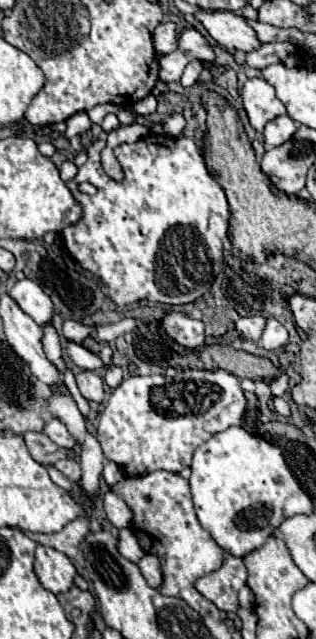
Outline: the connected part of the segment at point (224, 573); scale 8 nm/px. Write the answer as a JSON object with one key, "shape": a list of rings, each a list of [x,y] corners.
{"shape":[[[224,552],[224,564],[220,570],[202,576],[196,582],[196,588],[202,596],[214,602],[224,612],[238,610],[238,590],[246,585],[246,566],[240,558],[234,558]]]}

